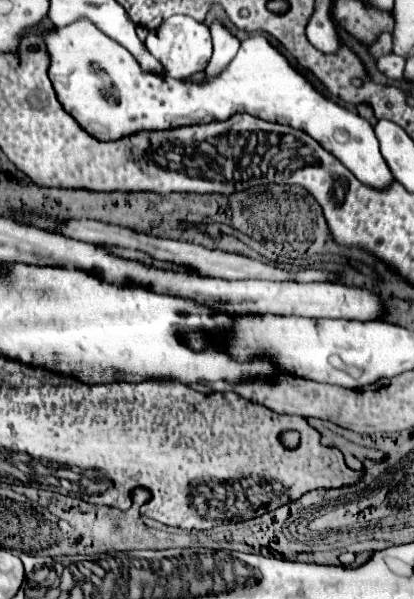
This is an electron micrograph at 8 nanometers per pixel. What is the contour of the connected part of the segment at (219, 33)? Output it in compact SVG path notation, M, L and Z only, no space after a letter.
M214 21L210 25L210 31L212 31L212 41L214 41L214 55L208 63L208 67L204 69L204 75L206 77L218 77L226 69L226 65L234 59L238 47L240 47L240 41L236 35L232 35L222 25L222 21Z

